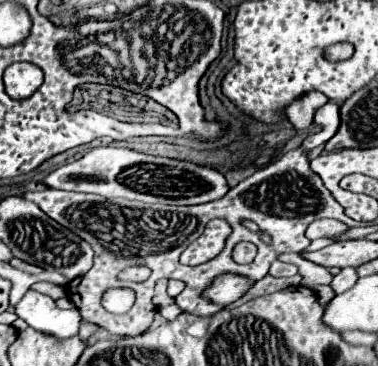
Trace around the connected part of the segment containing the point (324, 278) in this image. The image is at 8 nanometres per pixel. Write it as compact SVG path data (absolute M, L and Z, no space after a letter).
M282 253L280 261L284 263L294 263L300 269L302 275L302 285L328 285L332 281L332 275L326 267L310 263L302 259L298 253Z

